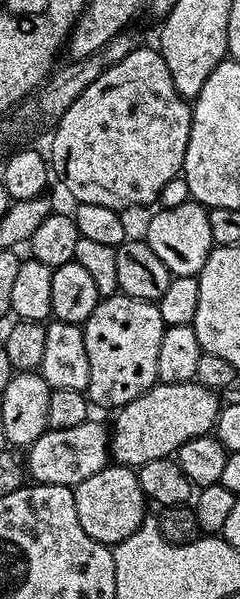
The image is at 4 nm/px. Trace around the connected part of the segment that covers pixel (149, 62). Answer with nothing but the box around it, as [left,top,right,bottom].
[49,46,192,213]

